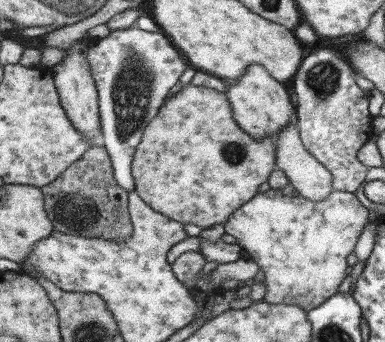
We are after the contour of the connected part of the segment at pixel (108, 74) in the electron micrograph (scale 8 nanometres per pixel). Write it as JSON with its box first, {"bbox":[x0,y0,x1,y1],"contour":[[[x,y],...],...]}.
{"bbox":[86,26,189,192],"contour":[[[131,26],[126,29],[109,31],[105,37],[91,40],[88,45],[86,61],[97,91],[100,147],[105,149],[109,155],[115,182],[127,192],[134,190],[130,164],[142,130],[157,114],[157,110],[164,103],[171,86],[175,86],[175,82],[178,81],[182,72],[189,67],[184,57],[171,44],[163,33],[147,32]]]}

